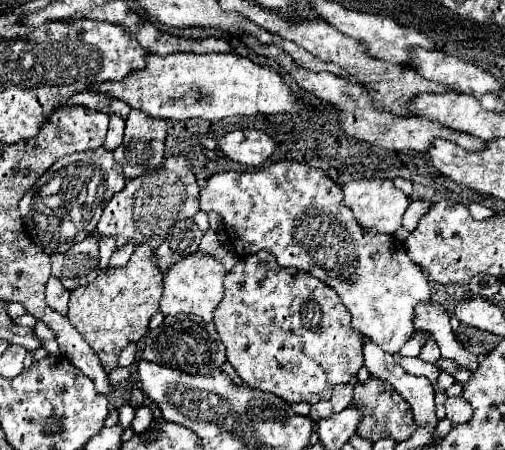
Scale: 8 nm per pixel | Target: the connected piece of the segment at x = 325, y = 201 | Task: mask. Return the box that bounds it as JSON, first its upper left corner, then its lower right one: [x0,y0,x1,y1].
[200,160,430,354]

